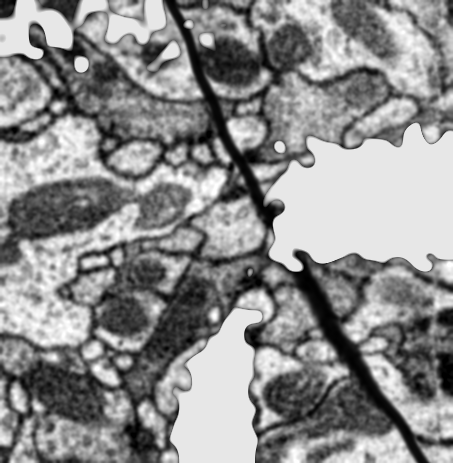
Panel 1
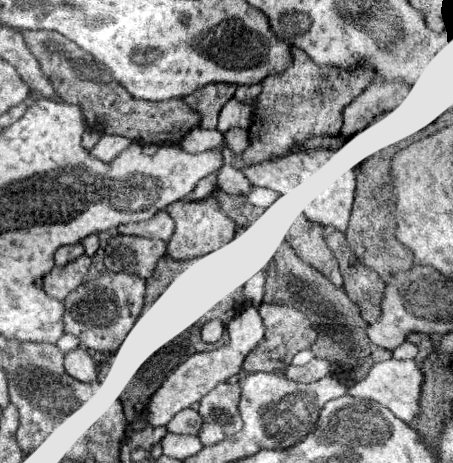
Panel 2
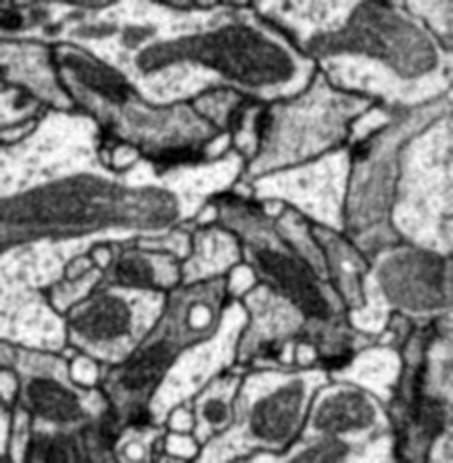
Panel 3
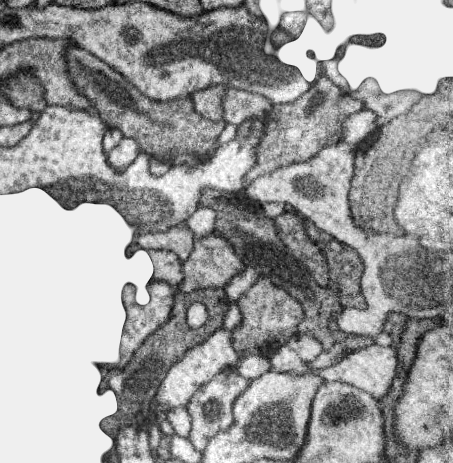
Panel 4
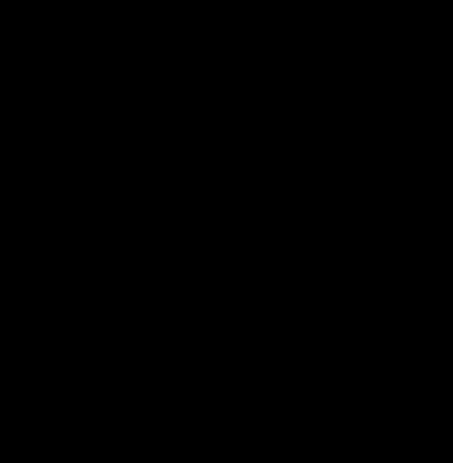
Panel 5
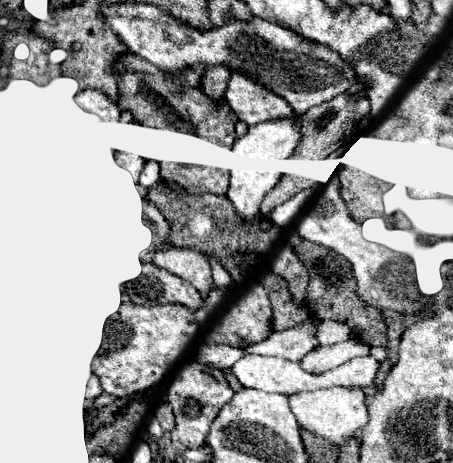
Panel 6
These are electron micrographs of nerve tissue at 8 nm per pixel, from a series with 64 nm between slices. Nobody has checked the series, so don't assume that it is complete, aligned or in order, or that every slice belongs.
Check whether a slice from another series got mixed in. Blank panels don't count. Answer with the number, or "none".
none

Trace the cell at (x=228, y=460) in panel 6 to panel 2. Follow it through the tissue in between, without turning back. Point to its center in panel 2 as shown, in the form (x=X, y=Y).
(x=283, y=411)

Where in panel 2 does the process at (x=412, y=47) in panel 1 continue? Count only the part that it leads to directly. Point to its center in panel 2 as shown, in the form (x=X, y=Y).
(x=339, y=17)

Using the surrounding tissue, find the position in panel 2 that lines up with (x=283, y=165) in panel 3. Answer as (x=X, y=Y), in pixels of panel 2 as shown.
(x=274, y=156)

